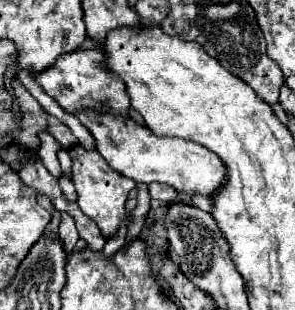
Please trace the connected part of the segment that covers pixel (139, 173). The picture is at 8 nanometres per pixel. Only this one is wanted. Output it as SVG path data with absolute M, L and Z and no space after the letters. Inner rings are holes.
M91 107L77 109L77 119L91 131L97 143L97 151L109 163L111 169L127 175L135 183L165 183L177 191L187 195L201 193L209 197L223 183L225 167L223 161L211 153L207 147L185 141L179 137L157 137L149 127L139 125L129 115L113 115L113 113L97 113Z

